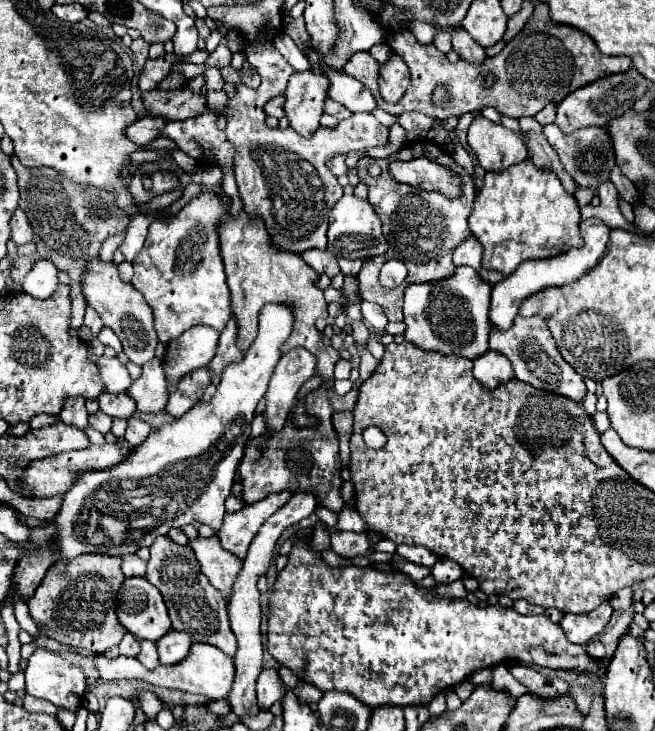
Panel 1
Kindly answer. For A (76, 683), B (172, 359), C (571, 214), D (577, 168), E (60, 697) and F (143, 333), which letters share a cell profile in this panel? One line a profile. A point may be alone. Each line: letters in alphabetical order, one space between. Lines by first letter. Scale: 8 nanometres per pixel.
A E
B
C
D
F

